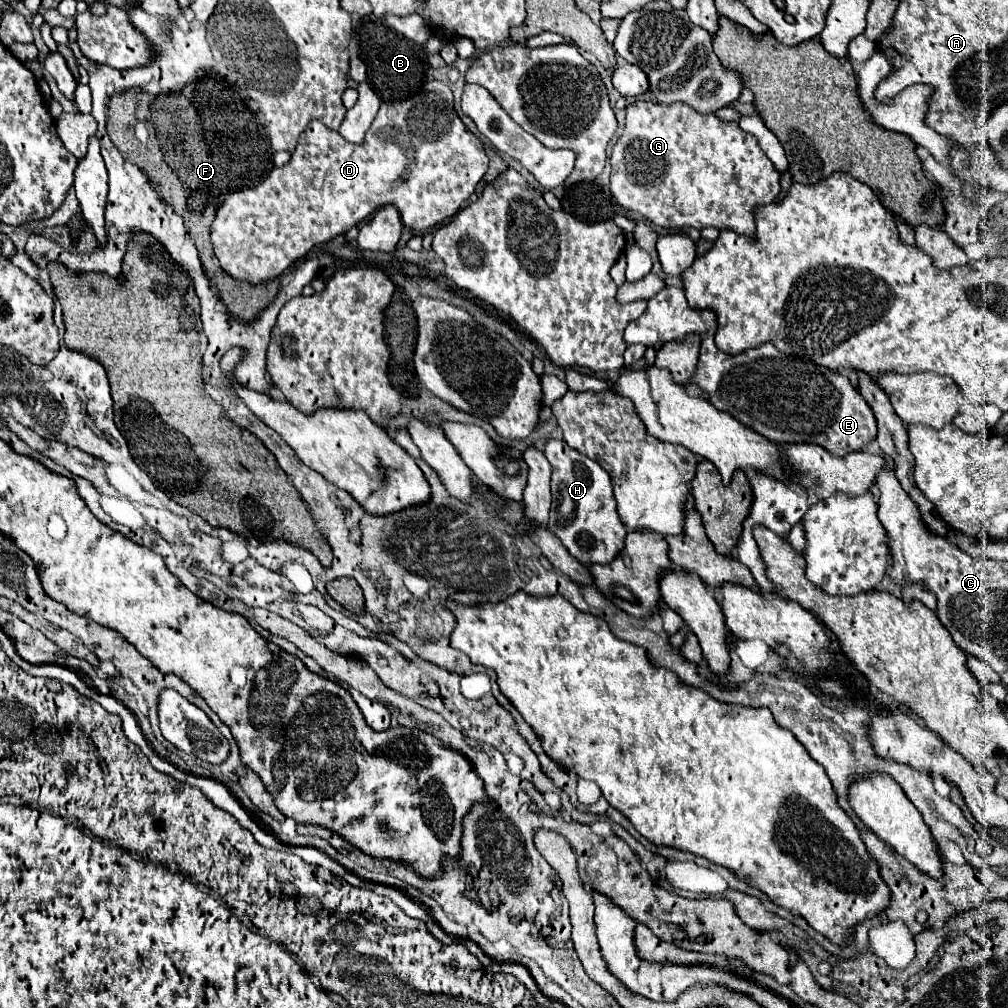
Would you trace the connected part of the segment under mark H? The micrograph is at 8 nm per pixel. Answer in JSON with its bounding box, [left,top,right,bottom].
[544,439,628,567]

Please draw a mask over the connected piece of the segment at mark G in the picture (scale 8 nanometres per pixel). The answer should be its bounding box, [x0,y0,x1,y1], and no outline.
[610,101,780,237]

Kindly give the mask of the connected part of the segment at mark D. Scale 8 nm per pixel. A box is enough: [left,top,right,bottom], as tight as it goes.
[210,79,488,285]

